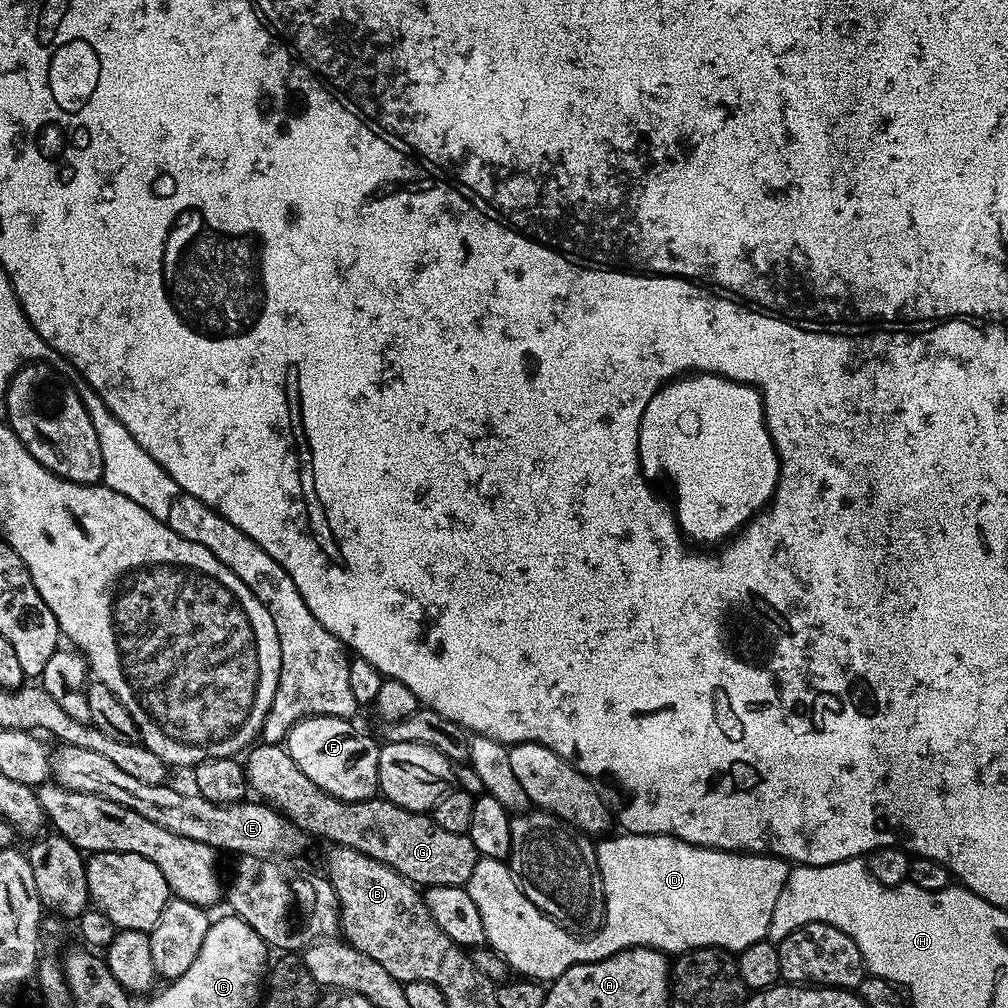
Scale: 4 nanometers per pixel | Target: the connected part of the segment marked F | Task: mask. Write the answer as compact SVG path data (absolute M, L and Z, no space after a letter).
M307 716L299 720L286 737L290 758L298 762L298 770L322 790L340 800L371 800L377 795L378 758L381 745L367 740L343 716Z

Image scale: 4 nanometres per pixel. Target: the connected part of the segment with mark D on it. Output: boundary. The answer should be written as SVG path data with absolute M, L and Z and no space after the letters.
M619 834L603 837L596 844L596 865L604 887L604 915L596 936L576 937L575 931L547 916L516 884L511 868L503 860L480 856L466 885L478 914L482 914L484 939L513 973L541 982L556 980L570 966L589 964L610 958L627 948L655 948L665 954L679 954L690 948L723 948L738 954L746 946L765 939L770 914L782 894L782 886L790 871L789 861L771 854L737 854L714 848L701 848L677 840L675 836L634 836Z

